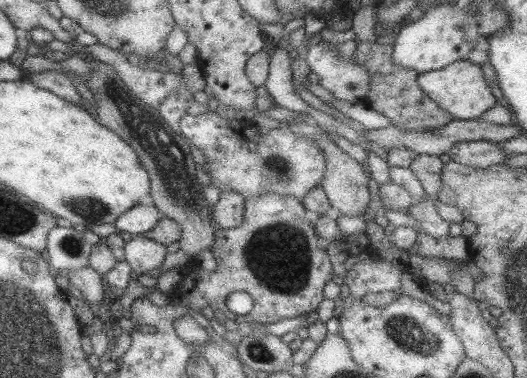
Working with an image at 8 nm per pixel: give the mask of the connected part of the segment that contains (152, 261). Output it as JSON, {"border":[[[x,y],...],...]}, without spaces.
{"border":[[[131,237],[124,242],[124,259],[137,274],[155,273],[166,255],[166,248],[153,239]]]}

